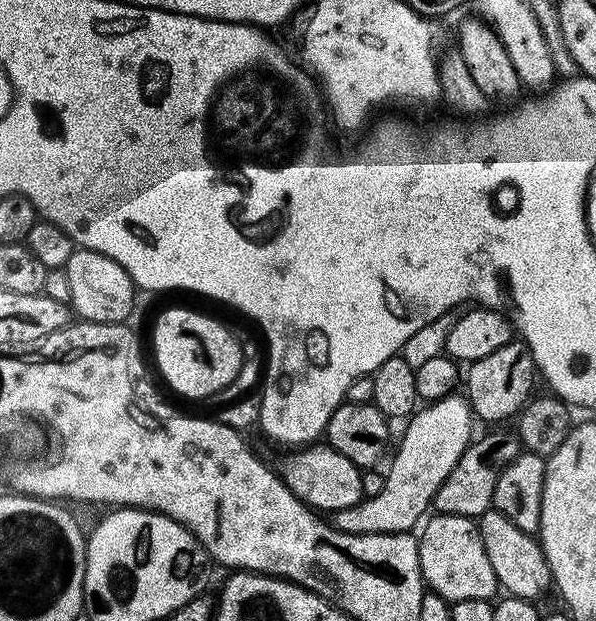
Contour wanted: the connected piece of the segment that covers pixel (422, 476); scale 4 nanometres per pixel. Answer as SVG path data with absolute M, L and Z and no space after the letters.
M457 396L430 402L406 422L407 430L399 441L395 458L394 453L390 458L391 470L386 470L381 493L376 498L366 498L353 507L330 514L329 520L337 531L345 531L349 535L411 533L414 525L418 526L424 520L423 512L432 508L441 483L449 479L449 471L457 467L461 455L473 440L471 405L466 396Z

